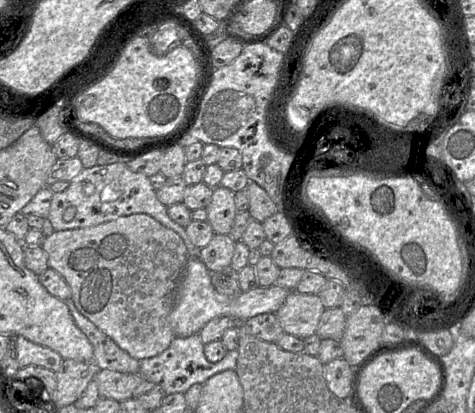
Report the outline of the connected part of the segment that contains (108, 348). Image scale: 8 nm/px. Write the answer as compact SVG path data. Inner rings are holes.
M72 298L65 301L79 329L93 346L93 361L97 370L109 369L122 373L139 373L140 360L131 357L109 336L79 312Z

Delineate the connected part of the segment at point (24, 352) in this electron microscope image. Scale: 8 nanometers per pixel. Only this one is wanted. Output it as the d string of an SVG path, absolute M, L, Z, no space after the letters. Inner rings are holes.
M23 336L14 337L12 345L16 348L16 358L20 368L36 365L57 372L64 361L56 351L33 343Z

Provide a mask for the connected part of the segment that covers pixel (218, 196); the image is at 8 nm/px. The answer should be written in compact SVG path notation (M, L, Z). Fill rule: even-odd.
M218 185L213 188L209 204L205 207L207 222L215 234L229 234L236 215L235 192Z

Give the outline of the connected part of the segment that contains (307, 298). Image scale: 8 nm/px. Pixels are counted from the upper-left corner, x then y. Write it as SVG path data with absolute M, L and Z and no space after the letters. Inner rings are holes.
M290 291L275 312L284 333L304 339L316 333L325 307L317 294Z

